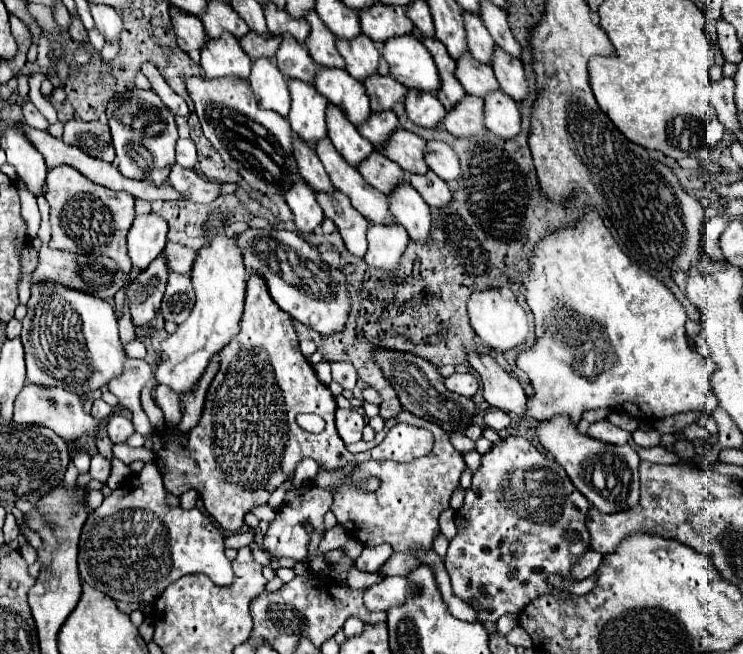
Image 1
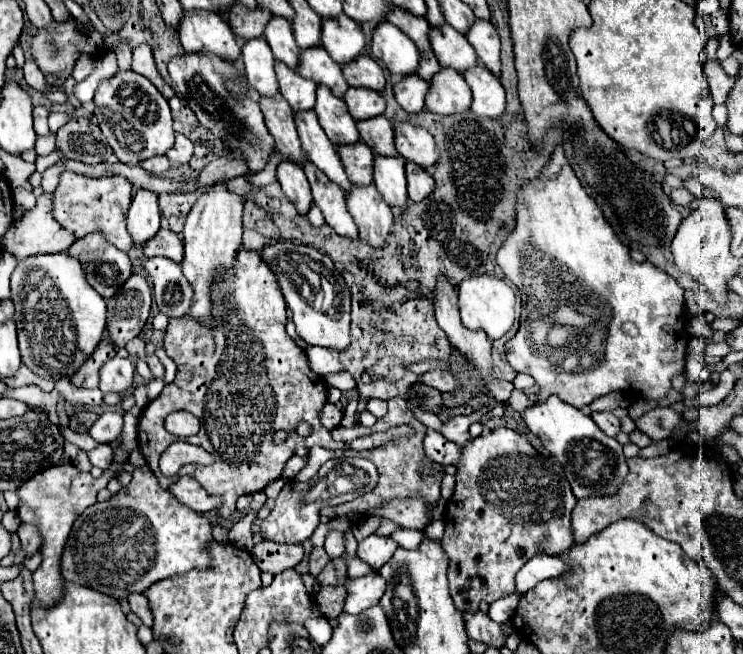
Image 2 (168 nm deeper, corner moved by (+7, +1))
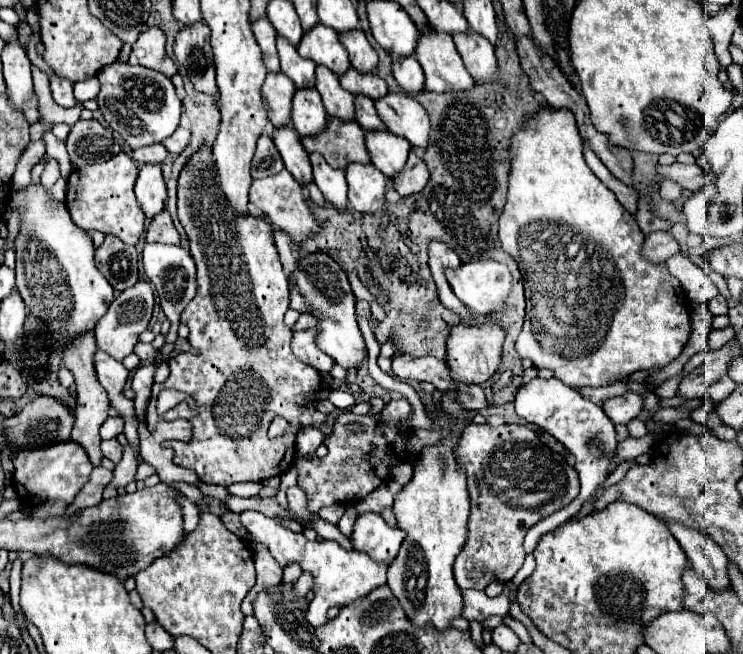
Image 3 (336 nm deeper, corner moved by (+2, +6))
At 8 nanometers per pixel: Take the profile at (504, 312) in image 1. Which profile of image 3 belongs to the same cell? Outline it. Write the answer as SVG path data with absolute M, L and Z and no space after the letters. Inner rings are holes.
M470 261L462 263L458 269L446 269L448 283L454 291L454 295L472 311L478 315L498 315L506 309L506 299L512 289L512 277L506 265L498 261Z

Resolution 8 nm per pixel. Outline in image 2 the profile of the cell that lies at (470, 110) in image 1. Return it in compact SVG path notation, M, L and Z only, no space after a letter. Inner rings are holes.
M441 68L429 86L425 98L425 108L441 116L453 116L469 110L471 106L471 88L465 78L451 68Z

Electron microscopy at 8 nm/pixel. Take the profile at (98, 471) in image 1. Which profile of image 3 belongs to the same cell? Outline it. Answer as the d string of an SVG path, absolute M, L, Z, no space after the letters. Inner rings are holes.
M110 439L110 441L102 441L102 453L106 459L118 463L122 459L122 445L118 443L118 439Z

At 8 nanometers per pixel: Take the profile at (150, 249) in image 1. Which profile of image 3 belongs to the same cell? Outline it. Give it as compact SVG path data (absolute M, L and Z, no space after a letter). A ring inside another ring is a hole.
M142 163L138 167L136 197L146 217L154 217L162 211L164 199L166 199L166 185L158 163Z

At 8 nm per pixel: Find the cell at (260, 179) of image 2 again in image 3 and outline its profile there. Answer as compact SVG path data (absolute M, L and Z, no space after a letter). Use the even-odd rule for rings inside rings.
M328 119L326 131L302 139L302 145L308 153L318 151L328 165L338 169L346 169L350 163L370 163L364 145L364 131L356 121L342 123L338 119Z

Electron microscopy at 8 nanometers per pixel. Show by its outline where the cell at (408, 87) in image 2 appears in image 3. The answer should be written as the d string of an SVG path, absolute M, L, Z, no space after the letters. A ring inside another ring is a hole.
M408 55L406 59L396 57L392 63L392 73L406 93L418 93L424 89L424 71L414 55Z

